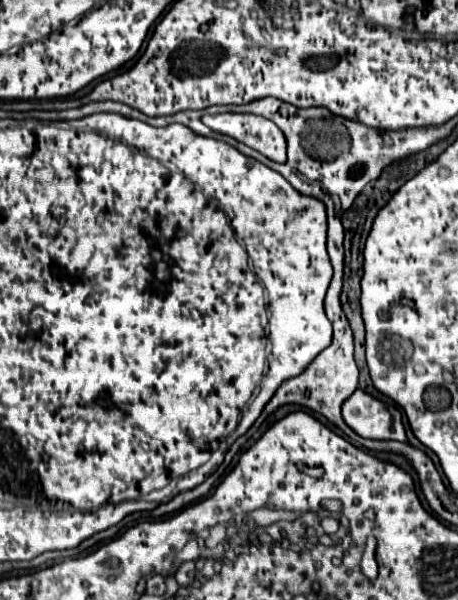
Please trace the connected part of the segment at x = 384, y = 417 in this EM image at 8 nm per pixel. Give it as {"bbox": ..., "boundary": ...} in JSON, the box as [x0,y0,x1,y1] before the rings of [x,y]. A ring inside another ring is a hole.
{"bbox":[343,389,405,441],"boundary":[[[357,389],[345,401],[343,419],[361,437],[405,441],[405,427],[399,409],[363,389]]]}

